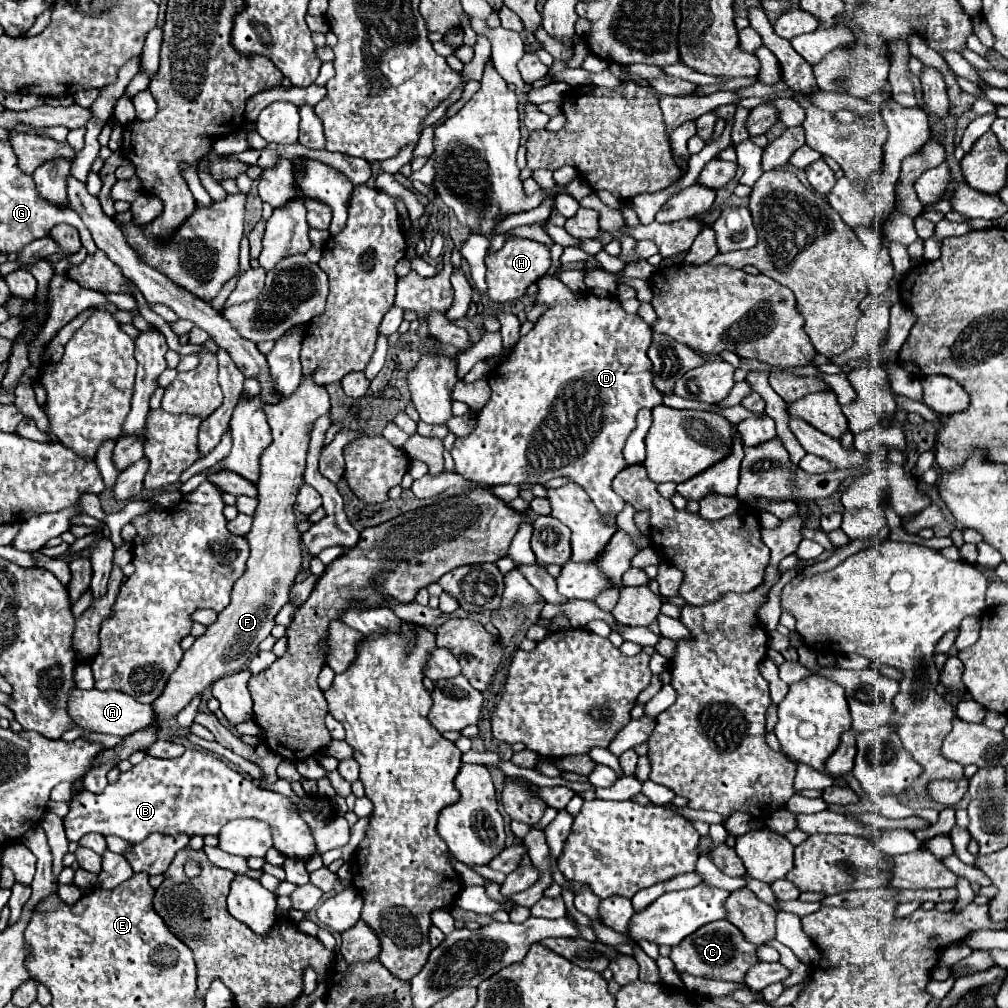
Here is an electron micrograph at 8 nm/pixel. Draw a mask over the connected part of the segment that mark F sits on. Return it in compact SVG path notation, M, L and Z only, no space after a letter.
M302 376L298 390L294 390L290 398L276 405L265 404L263 410L272 426L274 442L262 454L262 472L258 480L260 506L254 514L252 530L246 536L250 544L246 572L236 580L230 604L218 614L218 620L208 626L200 638L196 638L192 648L184 652L182 664L168 678L164 694L156 702L152 702L160 728L206 686L248 666L248 662L258 654L258 644L266 636L270 636L270 630L276 624L274 618L290 600L290 588L294 586L296 576L302 572L302 532L296 524L294 504L296 494L304 484L306 452L312 424L316 422L316 418L330 410L330 398L324 386L318 386L312 378Z

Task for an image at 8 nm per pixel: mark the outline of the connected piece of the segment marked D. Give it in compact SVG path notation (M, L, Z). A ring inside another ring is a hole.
M554 276L540 278L538 288L540 288L538 304L550 304L550 308L538 318L536 326L526 336L522 336L518 340L518 344L512 348L512 352L498 362L496 370L486 374L486 380L490 382L492 396L490 396L490 402L486 402L486 406L482 410L478 410L474 430L468 436L456 438L456 442L452 446L452 452L450 452L452 458L454 458L454 472L464 476L468 482L472 482L472 486L480 486L480 488L492 488L492 486L498 486L498 484L518 484L518 486L520 484L544 484L552 478L566 476L566 478L570 478L570 482L582 486L590 494L592 502L598 506L598 510L602 514L616 516L624 508L624 500L612 490L612 480L618 472L622 472L628 466L624 456L622 456L622 448L626 444L626 438L636 428L636 414L638 414L640 408L654 408L654 406L662 404L662 394L654 386L652 362L646 354L650 344L652 344L652 330L638 314L626 314L616 296L598 298L594 294L574 294L570 288L566 288Z

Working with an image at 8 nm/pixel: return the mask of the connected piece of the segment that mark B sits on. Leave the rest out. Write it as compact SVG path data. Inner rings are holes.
M186 750L174 760L160 760L146 754L140 764L120 774L120 780L108 784L104 792L82 792L70 802L70 812L64 818L64 832L70 842L76 842L90 832L142 842L150 832L186 832L188 836L220 834L220 828L234 818L260 818L268 822L274 836L274 848L288 858L306 860L316 854L308 824L286 796L254 786L252 780L226 766L212 752L202 750Z

